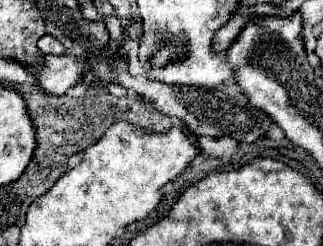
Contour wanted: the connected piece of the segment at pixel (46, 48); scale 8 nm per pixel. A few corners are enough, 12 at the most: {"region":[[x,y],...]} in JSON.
{"region":[[42,36],[38,48],[42,54],[62,54],[64,46],[54,38]]}

